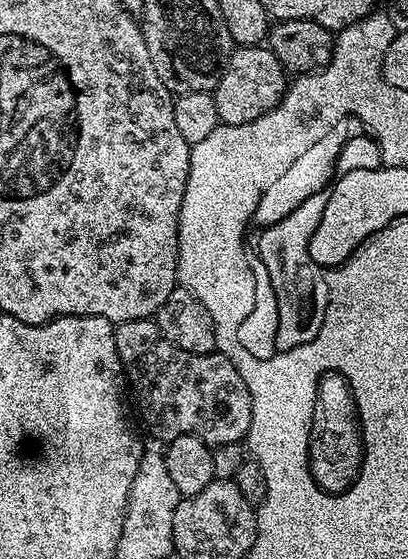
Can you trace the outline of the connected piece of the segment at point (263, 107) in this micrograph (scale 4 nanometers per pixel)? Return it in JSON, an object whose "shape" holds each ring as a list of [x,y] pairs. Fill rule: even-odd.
{"shape":[[[268,45],[237,46],[221,68],[221,79],[211,91],[215,100],[215,112],[219,112],[219,123],[227,126],[247,124],[263,116],[281,103],[287,89],[287,68],[277,59]]]}

